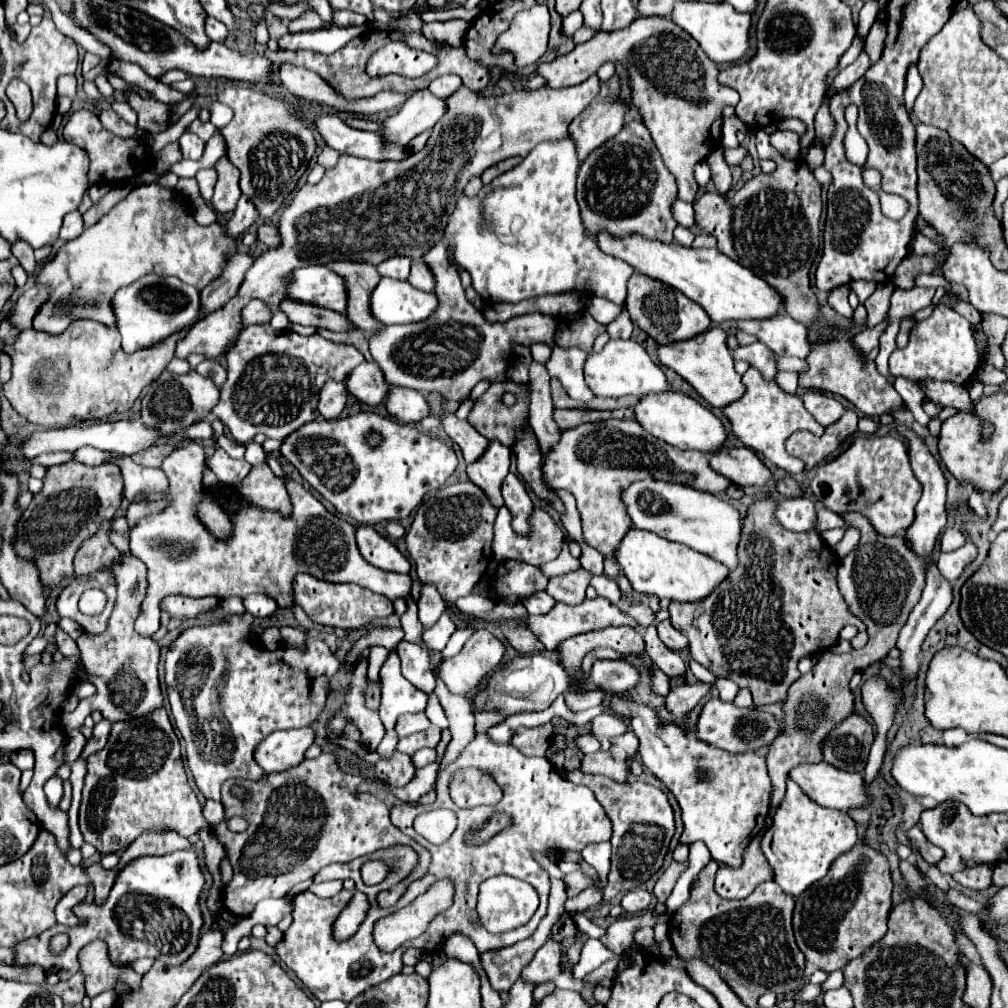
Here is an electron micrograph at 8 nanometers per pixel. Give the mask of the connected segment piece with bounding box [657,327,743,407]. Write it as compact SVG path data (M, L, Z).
M707 329L699 337L675 341L671 345L657 347L657 359L661 365L679 373L711 407L725 407L729 401L737 401L743 395L741 375L733 369L733 357L723 343L723 329Z

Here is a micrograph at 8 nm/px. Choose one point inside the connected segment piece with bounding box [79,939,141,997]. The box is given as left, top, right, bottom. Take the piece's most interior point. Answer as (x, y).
(100, 974)

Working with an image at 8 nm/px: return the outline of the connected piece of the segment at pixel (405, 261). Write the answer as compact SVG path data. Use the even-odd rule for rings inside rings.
M389 257L383 263L377 265L377 271L383 277L393 277L393 279L407 279L409 277L409 267L411 267L411 259L409 257Z

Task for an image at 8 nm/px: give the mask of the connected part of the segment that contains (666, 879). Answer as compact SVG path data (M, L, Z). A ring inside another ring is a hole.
M673 861L673 863L663 871L663 875L659 877L659 881L655 883L655 889L653 889L653 893L655 893L655 897L657 897L659 903L665 903L665 901L667 901L667 897L671 895L673 887L675 887L675 883L677 883L677 879L679 879L679 875L681 875L685 869L687 869L687 863L677 863L677 861Z

